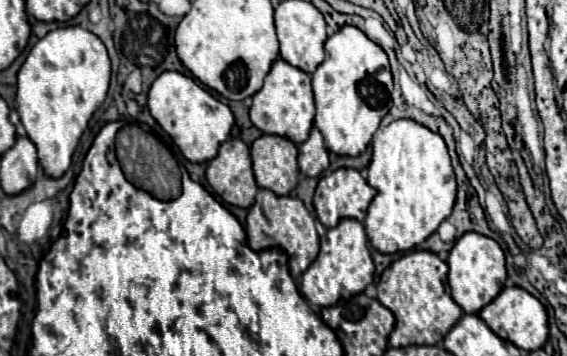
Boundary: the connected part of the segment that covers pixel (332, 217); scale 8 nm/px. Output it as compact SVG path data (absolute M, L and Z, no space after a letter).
M336 169L326 177L320 177L316 193L314 193L314 209L316 209L316 217L324 227L336 227L340 219L356 219L356 221L364 221L366 217L366 209L370 205L370 201L374 199L376 191L366 183L366 179L360 175L360 171L356 169Z

